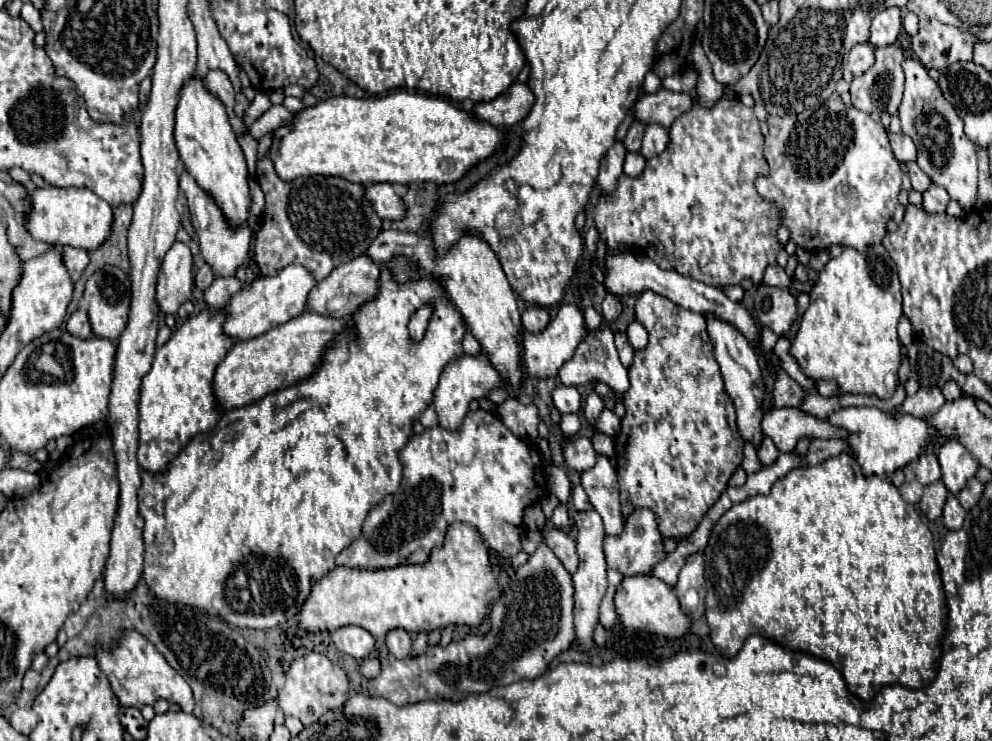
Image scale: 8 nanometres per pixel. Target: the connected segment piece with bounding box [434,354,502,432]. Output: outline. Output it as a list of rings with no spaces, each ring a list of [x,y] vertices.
[[[486,354],[480,356],[460,356],[456,362],[452,362],[440,376],[440,382],[434,390],[434,408],[438,412],[438,424],[446,430],[458,430],[466,412],[468,412],[468,404],[470,400],[488,396],[488,392],[492,388],[502,386],[502,378],[500,374],[490,366]]]

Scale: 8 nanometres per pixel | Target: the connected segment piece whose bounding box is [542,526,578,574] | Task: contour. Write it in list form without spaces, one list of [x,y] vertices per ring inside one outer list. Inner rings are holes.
[[[546,526],[542,530],[544,542],[550,546],[550,550],[558,556],[558,560],[562,562],[562,566],[574,574],[578,568],[578,556],[576,556],[576,542],[566,534],[566,530],[554,528],[554,526]]]

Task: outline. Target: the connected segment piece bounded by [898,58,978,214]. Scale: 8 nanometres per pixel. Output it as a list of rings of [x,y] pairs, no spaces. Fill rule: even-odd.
[[[908,58],[902,62],[906,74],[904,98],[898,110],[902,120],[902,132],[908,134],[916,144],[916,164],[930,176],[930,180],[944,188],[952,200],[956,200],[964,212],[972,212],[976,206],[976,146],[966,138],[962,130],[962,120],[954,114],[954,108],[942,92],[938,84],[928,76],[928,70],[918,62],[918,58]]]

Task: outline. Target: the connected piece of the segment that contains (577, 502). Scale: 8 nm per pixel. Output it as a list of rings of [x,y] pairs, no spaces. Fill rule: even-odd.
[[[578,484],[574,490],[572,490],[572,504],[578,512],[586,512],[586,510],[592,510],[592,504],[584,492],[584,488]]]

